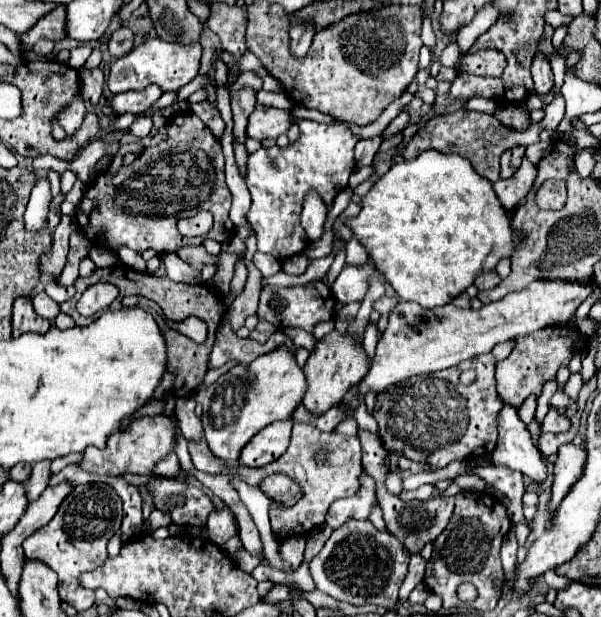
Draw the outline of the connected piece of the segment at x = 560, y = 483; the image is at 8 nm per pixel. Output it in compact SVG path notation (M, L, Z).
M564 444L558 450L558 460L554 464L554 484L548 502L550 516L556 514L556 508L560 508L560 500L564 500L572 484L576 484L576 480L580 478L580 472L584 472L584 460L584 448L576 448L574 444Z

